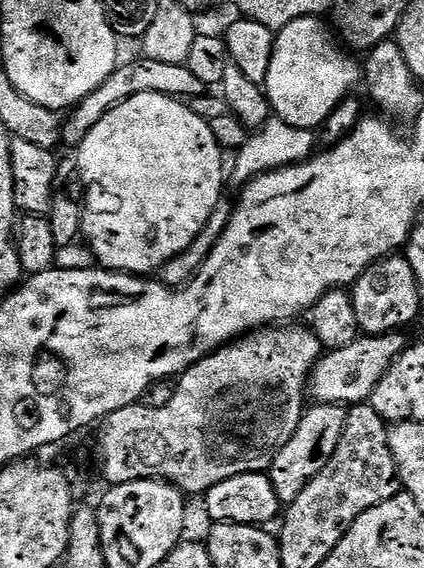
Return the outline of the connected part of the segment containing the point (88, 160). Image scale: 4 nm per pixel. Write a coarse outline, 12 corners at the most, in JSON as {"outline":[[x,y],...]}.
{"outline":[[190,104],[113,107],[78,146],[81,237],[104,269],[162,270],[224,200]]}

